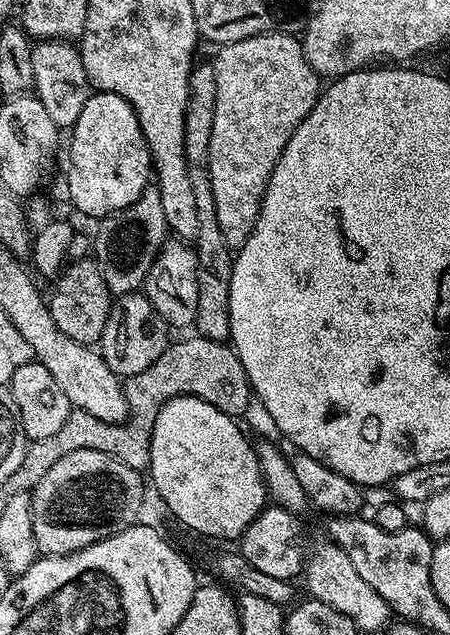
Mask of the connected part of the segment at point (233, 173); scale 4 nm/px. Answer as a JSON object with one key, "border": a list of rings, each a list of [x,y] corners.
{"border":[[[261,32],[242,42],[223,45],[214,59],[217,78],[217,104],[210,139],[210,181],[222,236],[232,250],[238,250],[250,238],[270,182],[270,174],[286,150],[286,142],[310,114],[322,91],[321,77],[310,66],[303,43],[286,32]]]}

